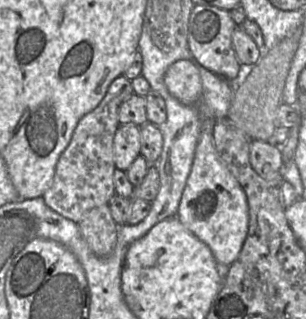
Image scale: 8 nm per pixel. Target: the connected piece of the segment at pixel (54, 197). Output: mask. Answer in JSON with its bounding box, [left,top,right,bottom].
[42,75,132,223]

